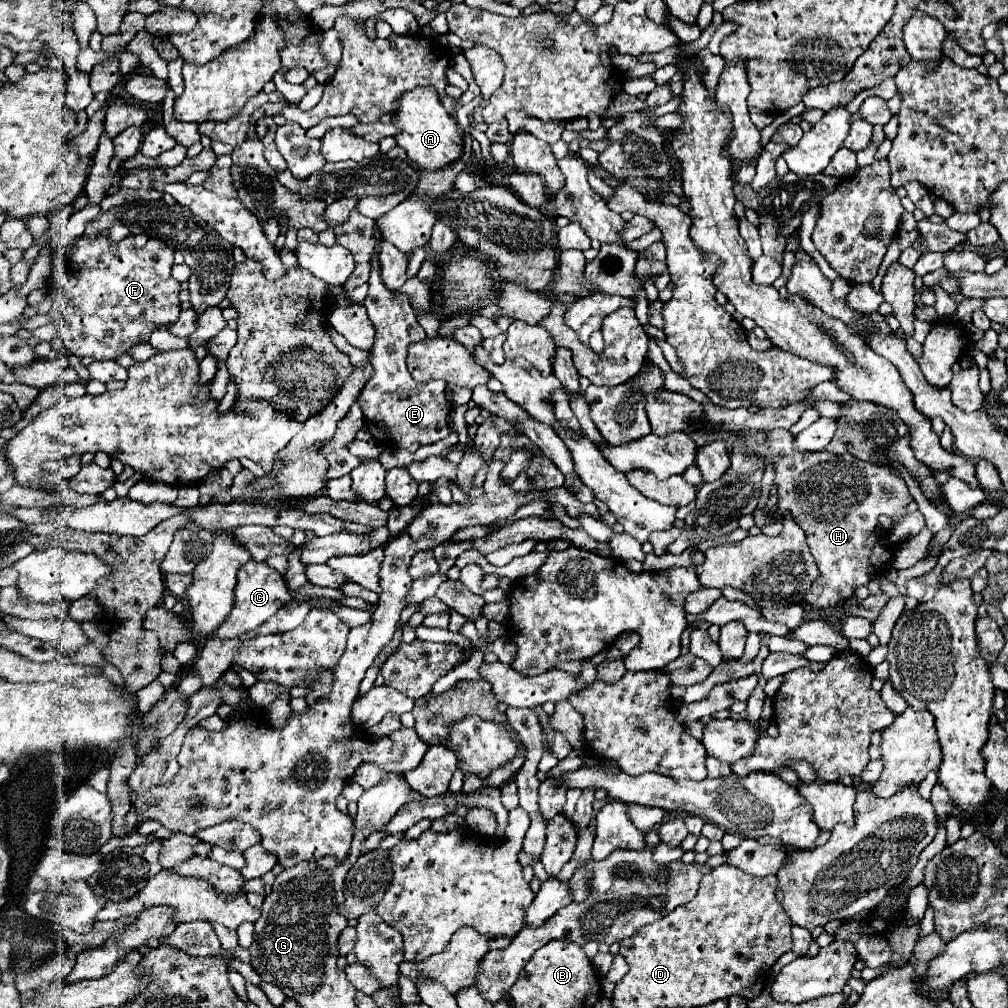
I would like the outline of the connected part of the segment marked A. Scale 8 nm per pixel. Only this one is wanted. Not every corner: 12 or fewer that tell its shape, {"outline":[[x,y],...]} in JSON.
{"outline":[[432,87],[398,97],[394,137],[426,171],[454,163],[462,131]]}

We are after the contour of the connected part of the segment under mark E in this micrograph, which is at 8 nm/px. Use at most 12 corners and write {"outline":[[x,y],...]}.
{"outline":[[374,229],[374,375],[360,407],[376,441],[406,451],[450,435],[446,383],[420,387],[408,345],[426,337],[410,299],[382,281]]}

